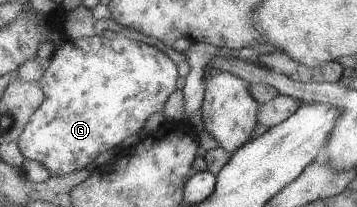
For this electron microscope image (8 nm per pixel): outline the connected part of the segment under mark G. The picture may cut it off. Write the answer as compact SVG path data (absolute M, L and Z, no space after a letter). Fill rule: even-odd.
M102 35L67 38L58 50L54 50L50 61L44 77L39 81L45 88L45 102L36 110L17 143L25 159L40 162L51 170L53 176L65 176L86 168L102 152L142 131L149 119L163 110L166 100L177 90L180 76L178 64L168 54L120 35L114 40Z

